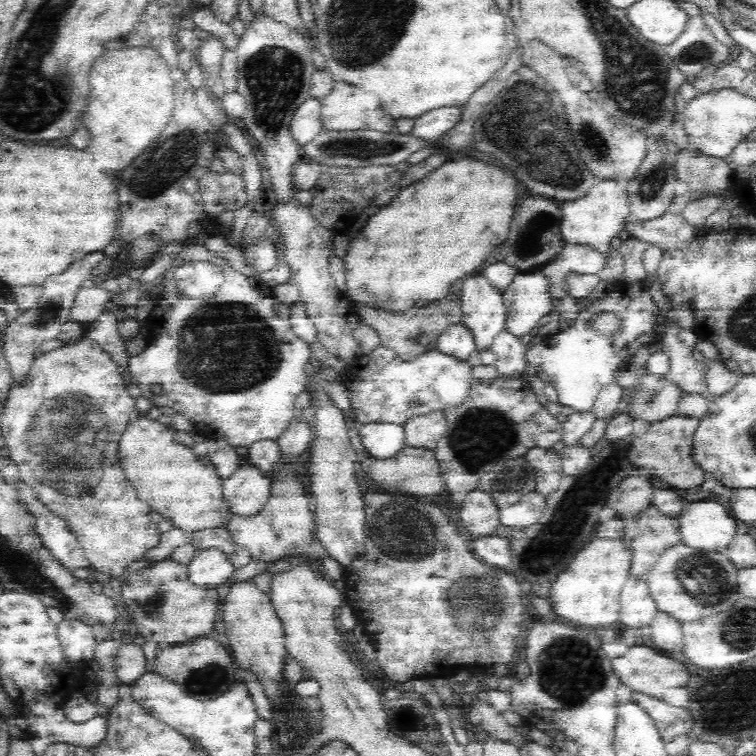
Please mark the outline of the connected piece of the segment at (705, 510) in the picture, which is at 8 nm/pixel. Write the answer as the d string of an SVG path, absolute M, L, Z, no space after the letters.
M687 503L677 521L681 542L704 552L720 552L727 549L736 534L736 520L726 504Z

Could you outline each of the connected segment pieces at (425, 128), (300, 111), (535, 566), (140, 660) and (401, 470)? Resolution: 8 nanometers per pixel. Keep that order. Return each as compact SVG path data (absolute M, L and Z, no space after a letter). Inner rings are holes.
M441 106L435 109L414 120L415 126L412 130L418 137L424 137L429 142L438 140L444 131L458 123L463 112L463 107L458 106Z
M308 95L296 108L289 129L300 148L310 144L324 130L321 113L322 99L314 95Z
M624 440L606 444L596 456L592 456L591 462L577 478L574 475L565 476L563 483L547 496L546 508L536 524L526 530L499 526L498 534L509 542L512 551L510 568L519 584L544 584L553 581L568 566L570 558L574 559L578 550L594 537L599 523L598 512L605 506L610 491L618 486L621 479L632 474L634 467L626 464L628 442Z
M131 641L122 643L116 658L116 678L120 684L131 685L146 674L146 658L142 647Z
M341 411L345 427L349 436L349 441L353 450L357 454L358 460L364 466L364 470L368 472L368 477L373 480L373 484L384 488L384 490L390 490L390 494L396 494L400 496L403 492L418 495L418 496L432 496L432 494L440 494L440 492L446 490L445 480L442 476L438 460L434 456L434 452L430 449L414 449L411 447L405 447L400 450L398 454L394 454L393 458L387 460L377 460L371 458L362 447L361 440L359 439L358 428L360 424L357 423L348 412ZM392 488L396 488L396 492L392 492Z

